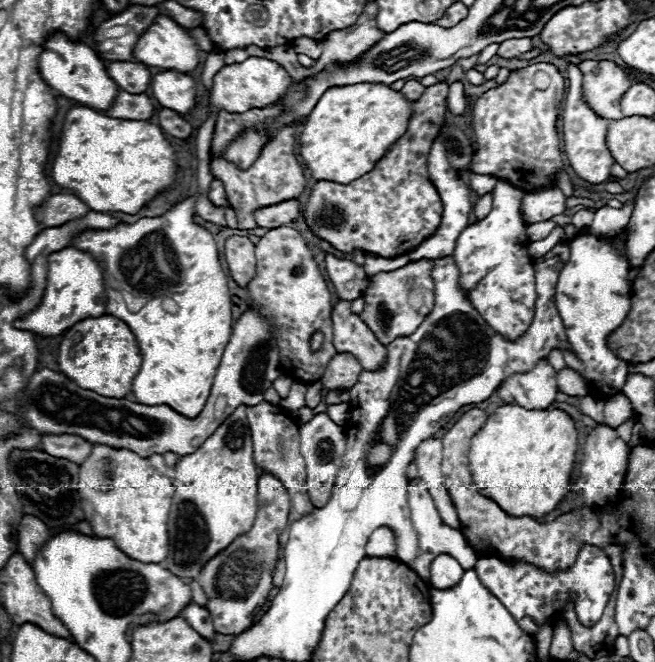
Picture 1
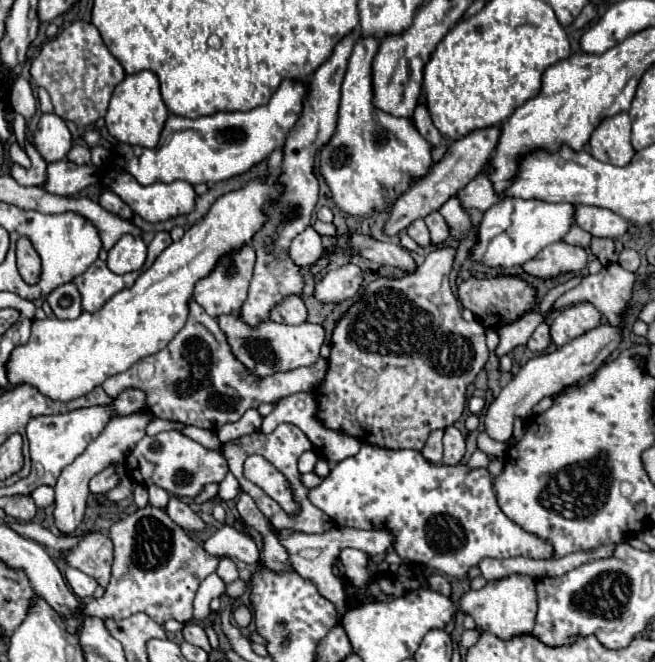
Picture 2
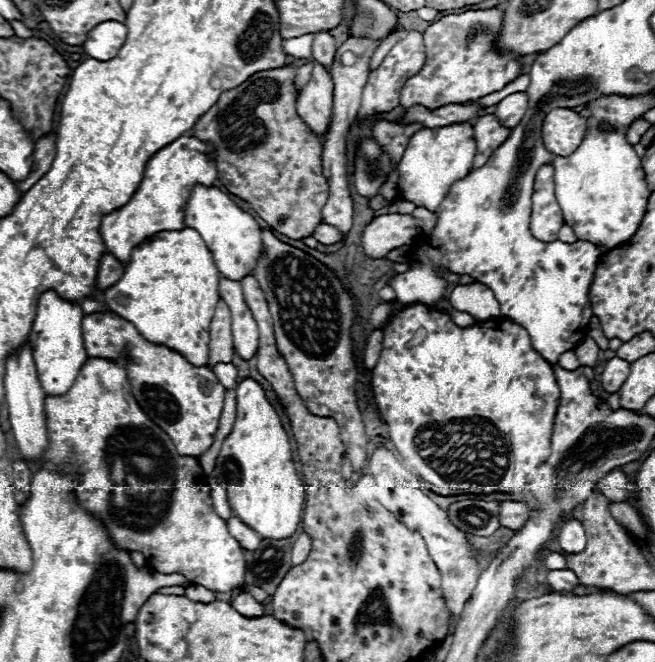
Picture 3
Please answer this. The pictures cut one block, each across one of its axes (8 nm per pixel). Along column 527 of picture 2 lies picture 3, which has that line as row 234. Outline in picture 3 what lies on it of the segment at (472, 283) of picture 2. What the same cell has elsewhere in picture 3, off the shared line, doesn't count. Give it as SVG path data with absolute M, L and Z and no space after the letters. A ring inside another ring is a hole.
M294 64L256 72L238 88L222 92L192 132L214 144L218 180L228 192L252 204L272 230L304 240L322 222L320 210L328 198L328 182L322 174L322 152L308 152L314 134L296 114L296 74Z

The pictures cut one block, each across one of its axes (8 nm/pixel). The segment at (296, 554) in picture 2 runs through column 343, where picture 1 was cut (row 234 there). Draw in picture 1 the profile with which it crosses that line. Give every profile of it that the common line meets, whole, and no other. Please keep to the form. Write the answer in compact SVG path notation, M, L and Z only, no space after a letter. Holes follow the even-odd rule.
M630 198L626 202L626 206L622 210L610 208L610 206L602 206L594 212L594 220L588 226L588 236L616 236L630 220L632 216L632 208L634 208L634 198ZM544 220L544 222L536 222L536 224L528 224L526 234L528 234L528 240L530 240L530 242L534 242L534 240L544 240L554 228L556 228L556 224L554 224L552 220Z

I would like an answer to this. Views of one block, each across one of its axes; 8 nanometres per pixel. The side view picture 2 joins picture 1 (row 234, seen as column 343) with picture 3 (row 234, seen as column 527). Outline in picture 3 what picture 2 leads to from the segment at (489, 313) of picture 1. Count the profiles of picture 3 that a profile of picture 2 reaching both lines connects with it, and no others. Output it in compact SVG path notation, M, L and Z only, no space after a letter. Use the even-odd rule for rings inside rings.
M548 164L538 170L534 180L530 232L536 240L554 242L558 238L558 230L562 228L562 224L562 210L554 194L554 168Z

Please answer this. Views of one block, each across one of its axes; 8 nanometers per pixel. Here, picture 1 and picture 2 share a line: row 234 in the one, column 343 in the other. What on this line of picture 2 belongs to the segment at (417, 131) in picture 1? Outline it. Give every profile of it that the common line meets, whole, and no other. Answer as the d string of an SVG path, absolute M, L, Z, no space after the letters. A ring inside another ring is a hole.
M438 246L434 252L430 252L424 260L422 266L416 268L416 272L404 276L404 278L378 278L374 282L368 284L364 296L340 318L340 322L334 328L332 334L332 354L328 360L328 372L324 382L318 386L316 390L316 400L318 400L318 416L324 422L324 426L332 428L332 430L342 430L354 438L362 438L362 442L374 444L374 446L382 446L382 448L390 448L390 450L402 450L402 448L412 448L412 450L422 450L428 434L432 430L438 428L446 428L450 424L454 424L466 406L466 390L468 386L474 382L474 378L478 376L478 372L484 368L484 364L488 362L488 348L486 348L486 336L484 336L484 326L482 324L470 324L462 318L460 314L460 306L456 296L450 290L448 284L448 276L454 264L454 256L456 250L452 246Z

